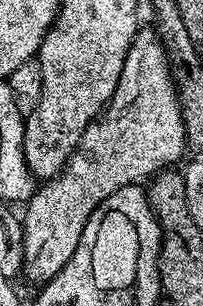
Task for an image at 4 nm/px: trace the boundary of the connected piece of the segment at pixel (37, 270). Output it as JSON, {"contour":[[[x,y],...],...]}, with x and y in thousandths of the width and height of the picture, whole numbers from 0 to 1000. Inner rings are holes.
{"contour":[[[704,92],[665,118],[660,137],[640,144],[640,163],[611,193],[611,219],[591,232],[591,258],[571,271],[571,297],[552,310],[542,333],[522,340],[522,353],[502,359],[483,392],[453,399],[414,428],[414,441],[374,480],[374,493],[335,520],[325,542],[286,562],[281,578],[251,578],[222,598],[192,601],[148,650],[123,660],[128,703],[118,699],[103,712],[113,742],[113,882],[118,905],[133,905],[148,918],[187,918],[182,925],[251,918],[305,882],[315,859],[335,859],[335,846],[355,846],[355,820],[374,820],[374,794],[394,794],[404,758],[433,729],[433,716],[473,690],[473,676],[493,676],[493,663],[512,663],[512,650],[532,650],[532,637],[552,637],[635,605],[695,595],[704,588],[695,578],[724,578],[724,585],[754,582],[783,559],[852,542],[837,539],[852,526],[887,523],[897,497],[921,497],[916,418],[897,399],[897,343],[877,333],[877,294],[857,271],[837,190],[818,180],[818,150],[798,144],[773,105],[754,92],[714,95]]]}

